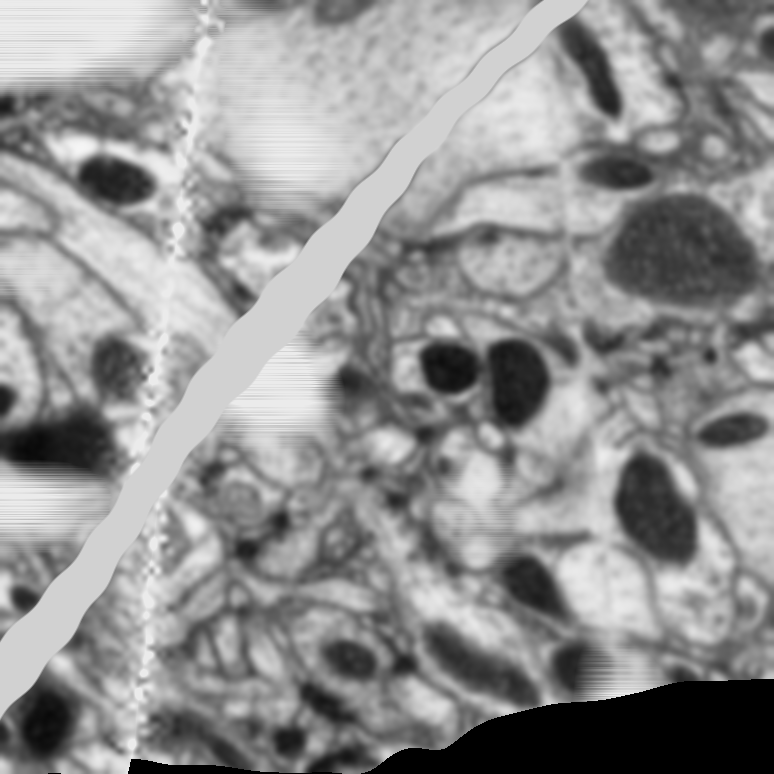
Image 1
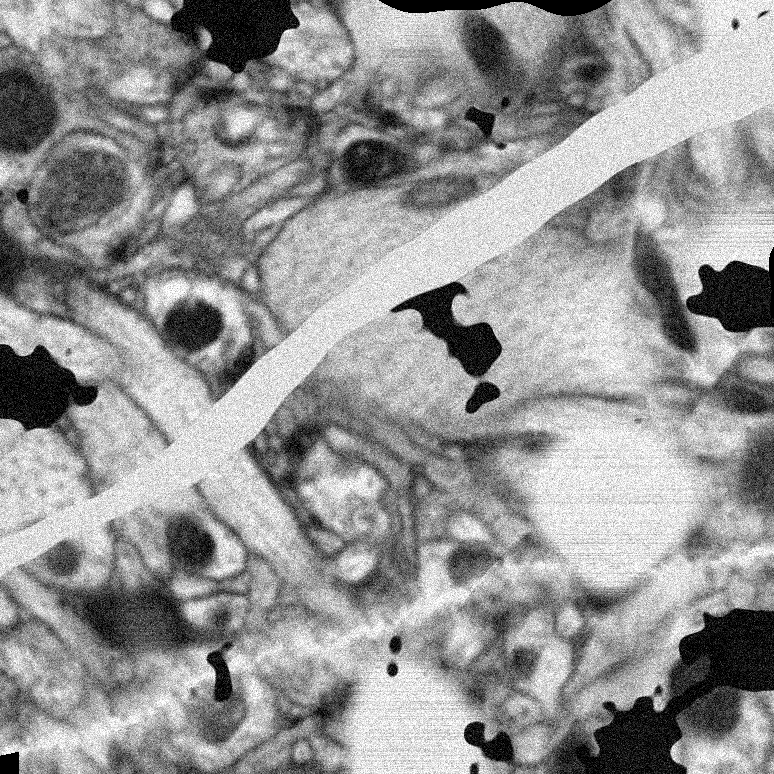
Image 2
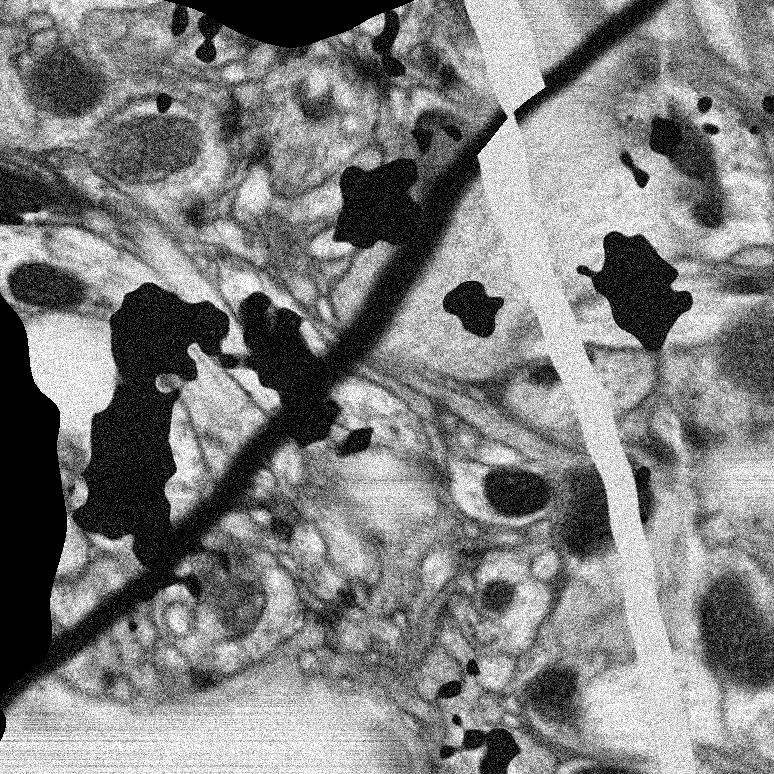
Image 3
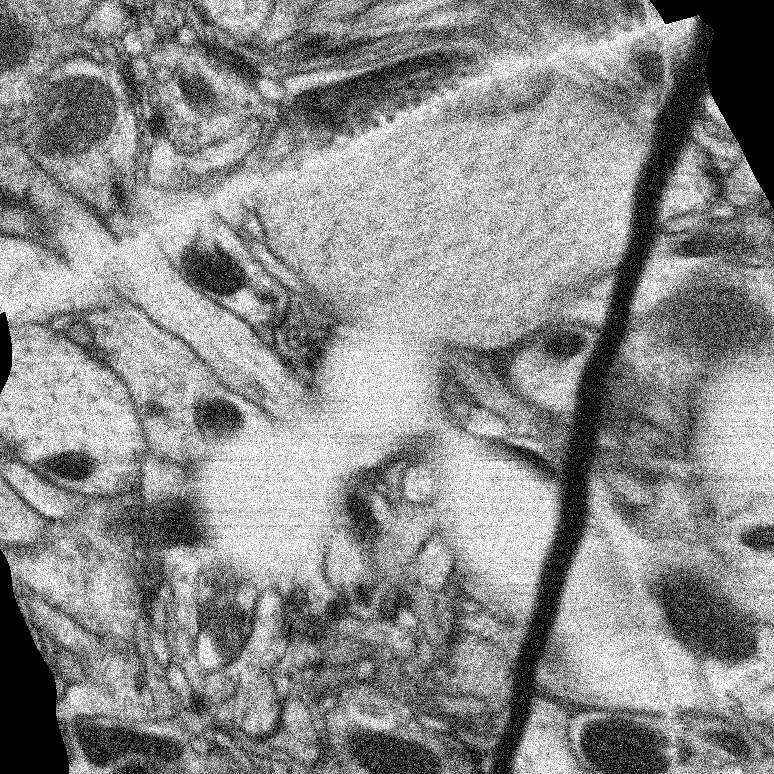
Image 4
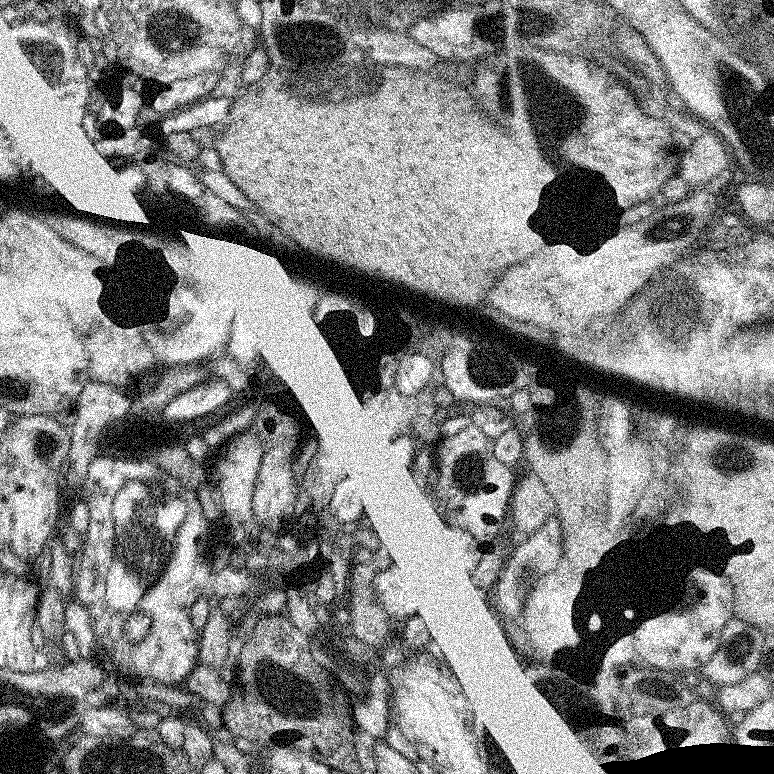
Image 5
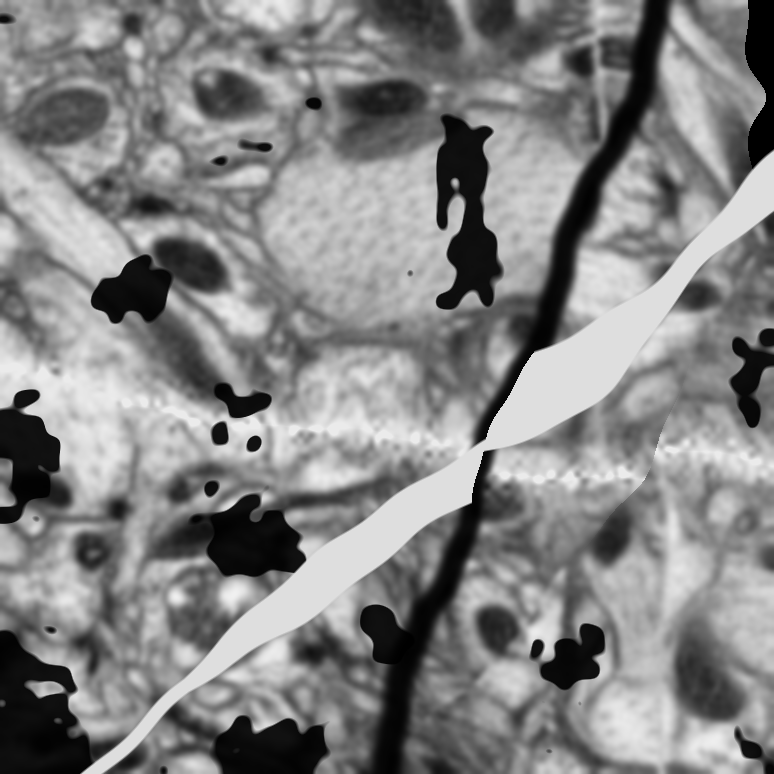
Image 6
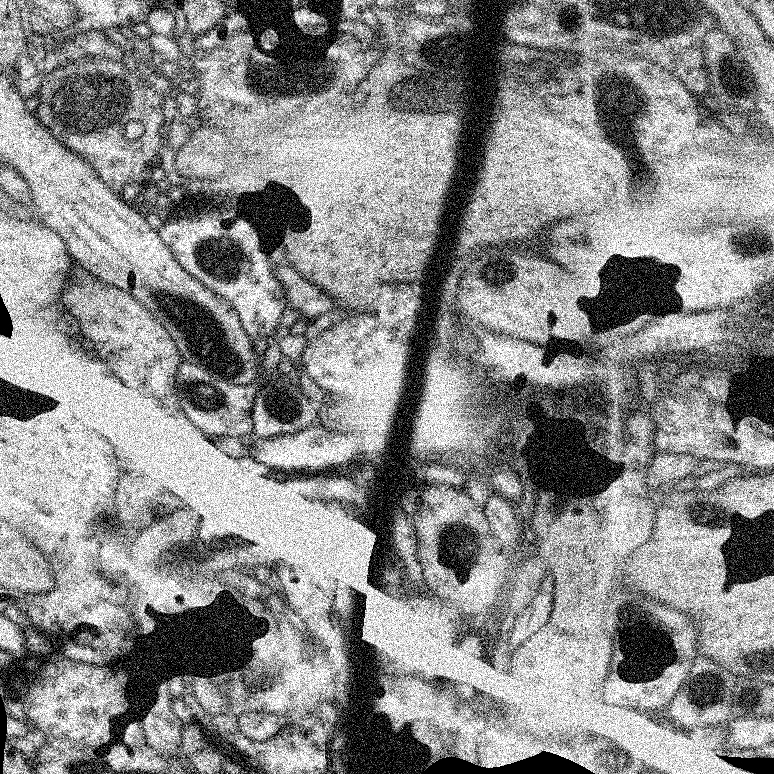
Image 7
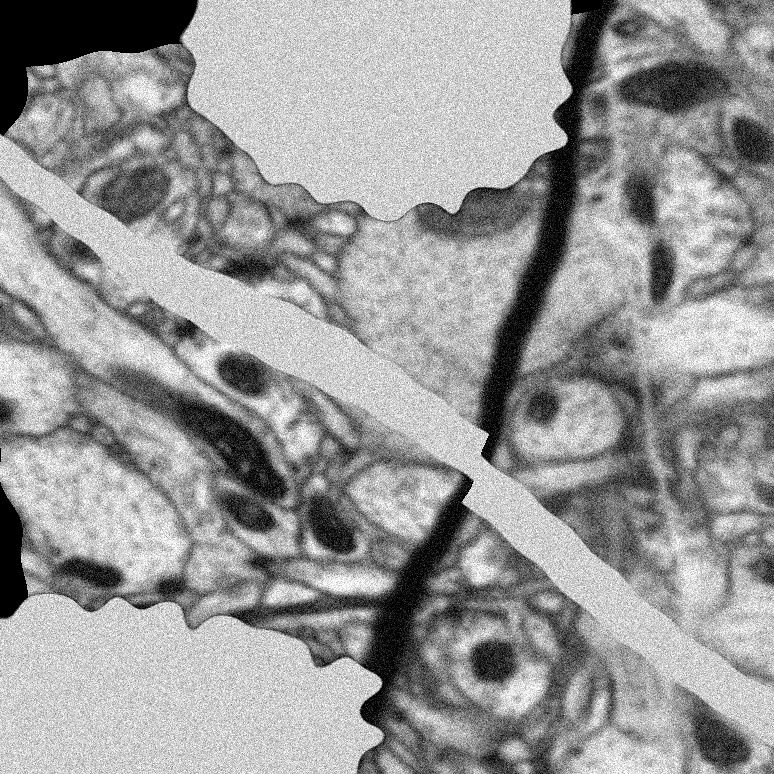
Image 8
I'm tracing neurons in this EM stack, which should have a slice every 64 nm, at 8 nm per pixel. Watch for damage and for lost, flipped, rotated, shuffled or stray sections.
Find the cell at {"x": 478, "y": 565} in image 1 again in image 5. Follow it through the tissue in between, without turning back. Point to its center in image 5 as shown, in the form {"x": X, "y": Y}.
{"x": 402, "y": 590}

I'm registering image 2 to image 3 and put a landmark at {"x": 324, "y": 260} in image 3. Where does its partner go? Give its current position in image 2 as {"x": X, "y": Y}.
{"x": 255, "y": 233}

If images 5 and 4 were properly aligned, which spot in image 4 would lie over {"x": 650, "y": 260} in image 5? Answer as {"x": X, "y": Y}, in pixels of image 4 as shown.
{"x": 692, "y": 270}

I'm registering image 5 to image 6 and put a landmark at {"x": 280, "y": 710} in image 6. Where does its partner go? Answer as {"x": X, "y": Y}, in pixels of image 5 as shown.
{"x": 182, "y": 632}

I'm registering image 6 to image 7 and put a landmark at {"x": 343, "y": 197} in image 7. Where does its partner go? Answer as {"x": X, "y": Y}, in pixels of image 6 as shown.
{"x": 310, "y": 227}

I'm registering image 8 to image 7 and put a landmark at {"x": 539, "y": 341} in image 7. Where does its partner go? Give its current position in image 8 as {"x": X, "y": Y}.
{"x": 584, "y": 455}

